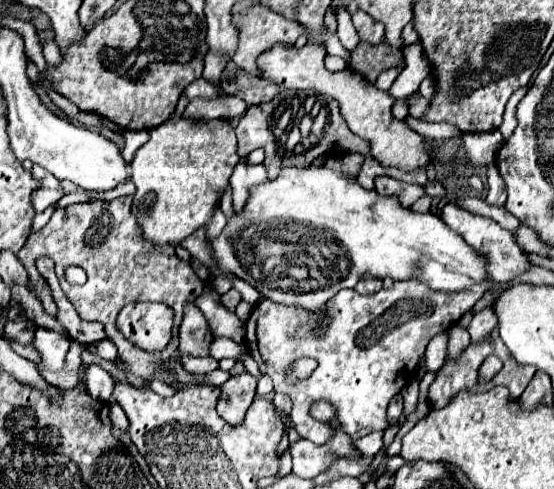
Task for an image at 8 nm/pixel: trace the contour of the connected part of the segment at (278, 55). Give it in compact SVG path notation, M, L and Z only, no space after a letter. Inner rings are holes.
M275 45L259 57L259 67L265 79L271 79L277 85L283 85L285 89L313 90L337 99L341 105L341 115L347 121L349 129L369 143L369 155L383 167L397 167L401 171L427 169L427 165L433 161L433 149L425 143L421 135L417 135L403 121L391 115L391 103L395 103L395 99L389 97L387 91L379 91L373 83L365 81L365 77L353 71L349 73L349 69L339 73L327 71L323 59L323 45L305 45L303 49Z

